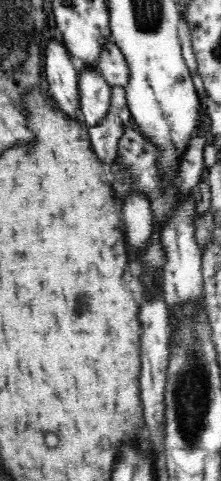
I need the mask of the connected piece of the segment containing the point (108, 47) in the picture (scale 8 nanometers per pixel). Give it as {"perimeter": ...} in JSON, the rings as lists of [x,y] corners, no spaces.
{"perimeter":[[[107,41],[99,53],[96,68],[102,72],[109,86],[125,86],[130,77],[130,70],[124,54],[113,41]]]}

